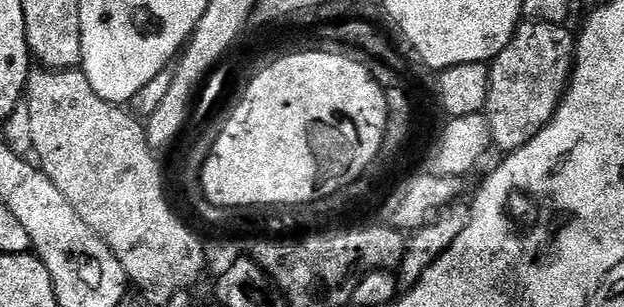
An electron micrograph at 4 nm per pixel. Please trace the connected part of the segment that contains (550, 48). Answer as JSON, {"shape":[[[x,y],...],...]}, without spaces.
{"shape":[[[520,22],[519,30],[505,45],[505,49],[493,60],[491,103],[495,107],[493,115],[493,135],[504,147],[504,152],[516,151],[523,147],[545,125],[551,123],[565,95],[569,83],[567,63],[563,58],[567,51],[559,47],[559,31],[551,23]]]}

